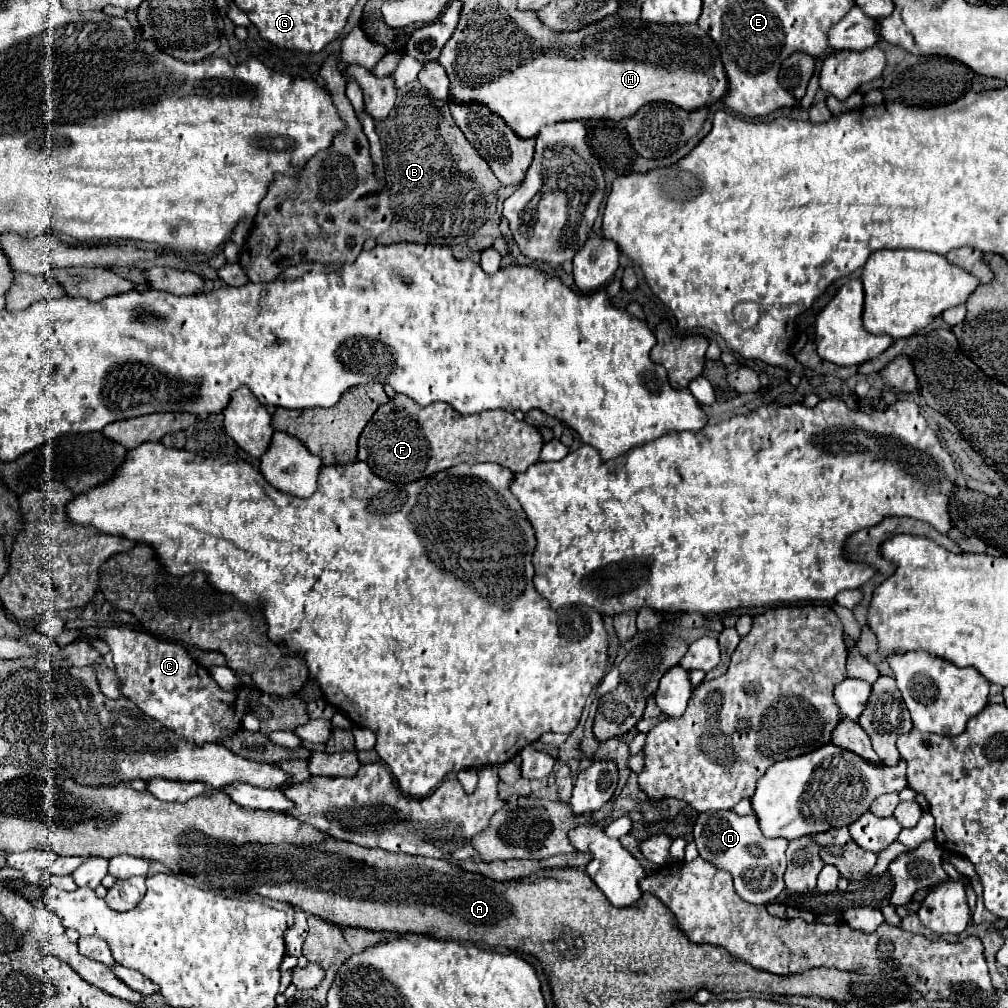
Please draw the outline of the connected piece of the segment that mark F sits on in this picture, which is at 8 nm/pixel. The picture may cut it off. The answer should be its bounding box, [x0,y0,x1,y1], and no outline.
[358,394,542,484]

